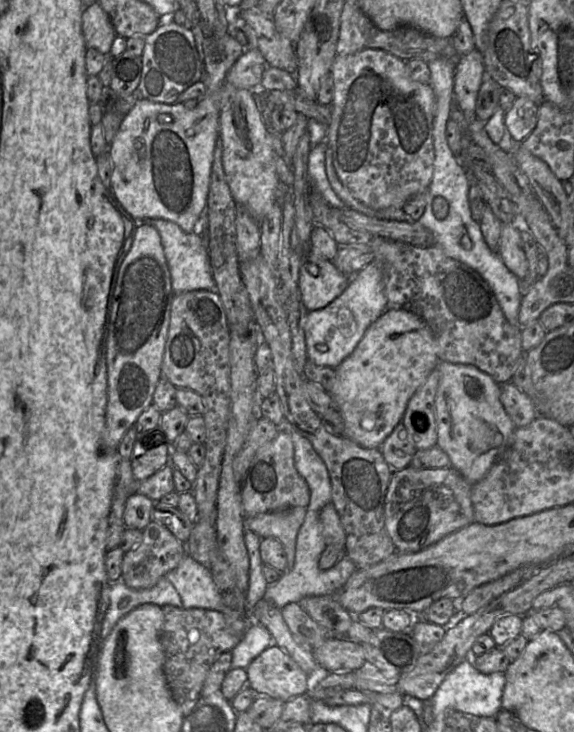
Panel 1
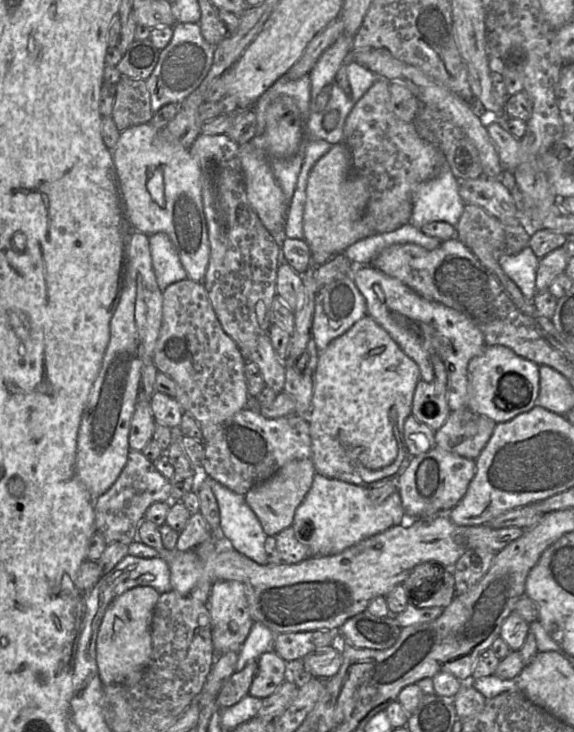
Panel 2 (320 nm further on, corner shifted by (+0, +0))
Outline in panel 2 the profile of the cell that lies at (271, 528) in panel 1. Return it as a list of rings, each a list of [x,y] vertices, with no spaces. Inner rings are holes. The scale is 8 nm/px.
[[[312,459],[292,460],[246,493],[245,501],[256,514],[267,536],[276,536],[291,527],[295,511],[310,490],[315,473]]]

